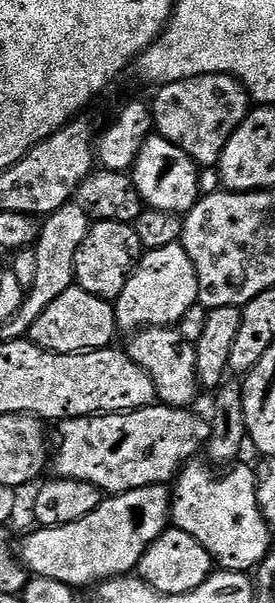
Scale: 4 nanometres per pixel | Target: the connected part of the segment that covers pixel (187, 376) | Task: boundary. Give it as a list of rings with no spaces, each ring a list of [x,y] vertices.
[[[144,327],[133,332],[133,334],[129,336],[129,339],[130,344],[125,344],[124,347],[126,356],[140,364],[152,377],[157,402],[164,403],[168,407],[189,408],[191,404],[193,404],[190,402],[197,397],[198,391],[200,392],[194,344],[185,340],[184,337],[181,336],[180,331],[174,327]]]

